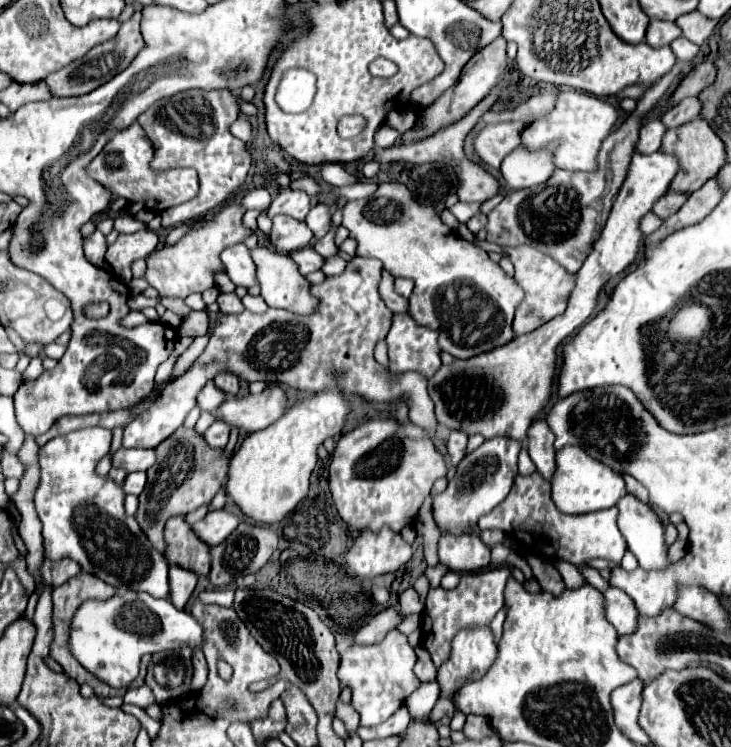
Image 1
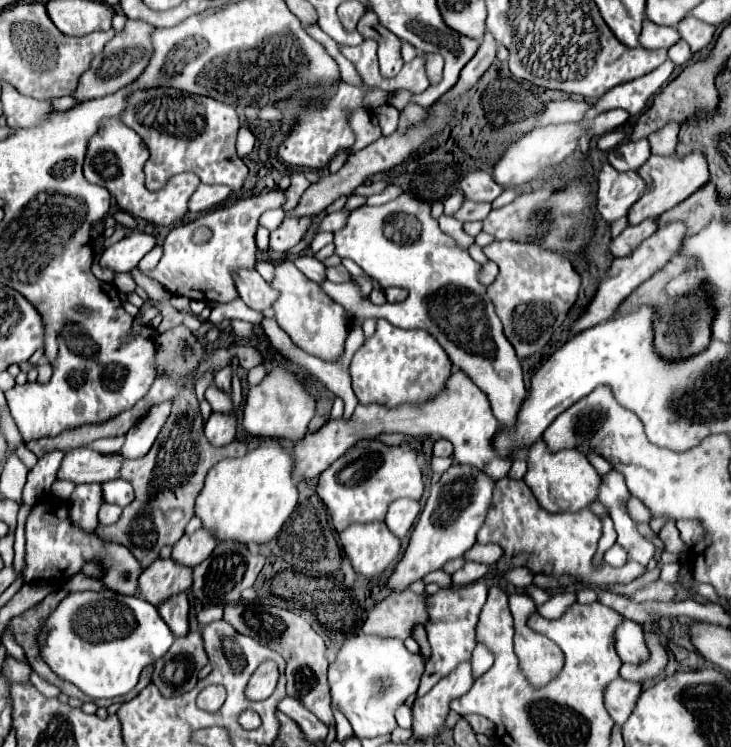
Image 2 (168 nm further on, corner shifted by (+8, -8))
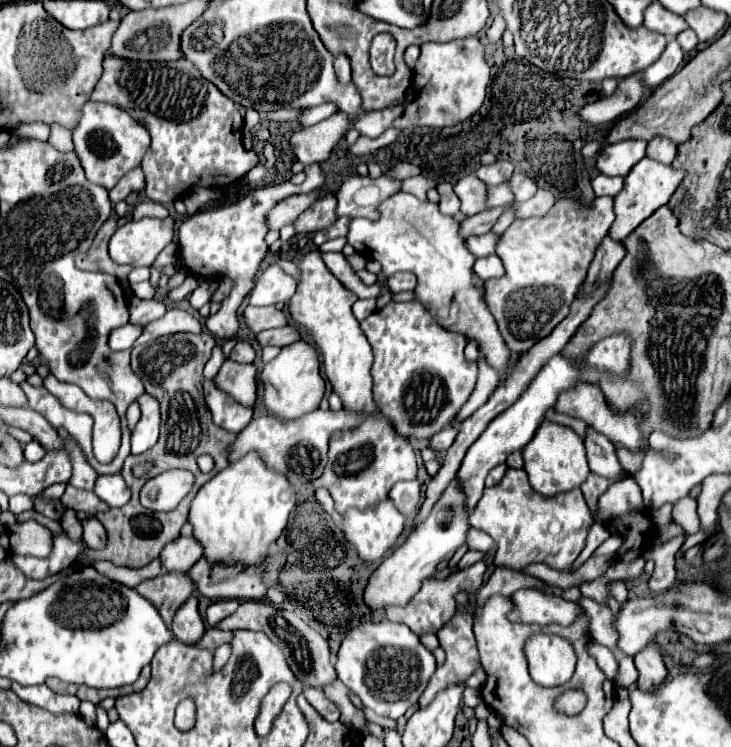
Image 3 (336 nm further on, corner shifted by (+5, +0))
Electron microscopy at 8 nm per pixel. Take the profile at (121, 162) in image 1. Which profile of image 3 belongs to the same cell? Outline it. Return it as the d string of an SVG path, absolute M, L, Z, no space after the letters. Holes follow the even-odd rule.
M85 103L81 117L73 127L73 145L85 169L89 181L113 189L117 181L135 167L141 167L143 155L147 153L151 137L143 125L139 125L129 113L109 103Z

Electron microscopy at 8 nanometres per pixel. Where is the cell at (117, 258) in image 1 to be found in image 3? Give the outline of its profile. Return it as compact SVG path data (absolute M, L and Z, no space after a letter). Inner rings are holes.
M171 217L127 221L109 241L111 259L133 267L149 267L159 251L173 241L173 225Z

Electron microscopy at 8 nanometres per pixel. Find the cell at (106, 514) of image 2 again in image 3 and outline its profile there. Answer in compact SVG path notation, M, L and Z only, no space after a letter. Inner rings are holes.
M67 485L61 503L65 509L75 509L75 511L85 511L85 513L101 513L107 511L109 507L105 503L101 503L101 499L97 499L95 493L87 493L81 489L75 489L71 485Z

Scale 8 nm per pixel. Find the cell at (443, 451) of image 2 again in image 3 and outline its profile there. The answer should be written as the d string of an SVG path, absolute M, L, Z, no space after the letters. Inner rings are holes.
M447 427L447 429L443 429L443 431L439 431L437 435L431 437L429 447L431 447L433 451L447 451L447 449L453 445L457 433L459 433L457 427Z

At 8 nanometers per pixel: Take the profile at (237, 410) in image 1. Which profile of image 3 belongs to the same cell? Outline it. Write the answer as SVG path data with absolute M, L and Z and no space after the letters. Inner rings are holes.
M297 341L283 347L281 353L263 367L261 385L263 385L263 407L267 409L269 415L277 419L299 419L301 415L319 409L319 403L325 393L325 381L319 373L317 351L305 341Z

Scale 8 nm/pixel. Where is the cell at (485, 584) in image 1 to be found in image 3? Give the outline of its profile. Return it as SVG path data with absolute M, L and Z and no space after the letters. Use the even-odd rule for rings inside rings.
M457 607L457 613L453 615L453 619L441 627L441 631L437 631L437 639L439 645L443 647L443 651L447 653L447 659L443 665L439 665L433 673L433 677L429 679L421 699L419 699L419 707L425 707L429 703L429 699L433 699L437 695L437 691L441 691L443 687L451 685L451 683L463 683L479 665L479 653L477 653L477 645L475 645L475 637L473 637L473 613L467 607Z

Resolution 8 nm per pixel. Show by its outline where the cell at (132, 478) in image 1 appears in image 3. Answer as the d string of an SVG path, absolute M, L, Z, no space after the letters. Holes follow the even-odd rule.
M121 473L99 475L93 493L109 507L123 507L131 499L129 485L125 483L125 479L121 479Z

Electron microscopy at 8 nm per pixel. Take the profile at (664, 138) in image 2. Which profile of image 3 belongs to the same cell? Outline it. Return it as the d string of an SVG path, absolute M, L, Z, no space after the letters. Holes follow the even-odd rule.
M653 137L647 145L647 157L667 163L667 165L675 159L675 153L677 153L677 143L665 137Z

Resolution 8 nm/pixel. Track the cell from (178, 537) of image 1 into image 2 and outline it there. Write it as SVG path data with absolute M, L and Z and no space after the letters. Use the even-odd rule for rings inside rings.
M172 559L154 561L138 579L138 595L154 607L162 605L172 595L192 587L192 569L174 563Z

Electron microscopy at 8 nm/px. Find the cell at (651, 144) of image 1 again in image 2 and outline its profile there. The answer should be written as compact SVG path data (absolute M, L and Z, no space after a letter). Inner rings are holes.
M648 139L624 141L608 153L608 163L616 171L636 171L650 157Z

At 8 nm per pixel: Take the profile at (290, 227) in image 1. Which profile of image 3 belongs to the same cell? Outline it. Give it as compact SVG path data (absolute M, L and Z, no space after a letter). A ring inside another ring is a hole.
M325 195L319 201L315 201L307 211L303 211L299 215L299 219L293 221L295 225L295 233L311 233L311 231L319 231L329 227L337 215L335 215L335 207L337 207L337 199L333 195Z

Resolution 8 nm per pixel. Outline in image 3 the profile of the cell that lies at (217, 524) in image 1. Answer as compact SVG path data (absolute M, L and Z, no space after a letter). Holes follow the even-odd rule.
M179 537L165 545L161 551L161 561L165 571L189 571L193 563L203 555L201 543L195 537Z

